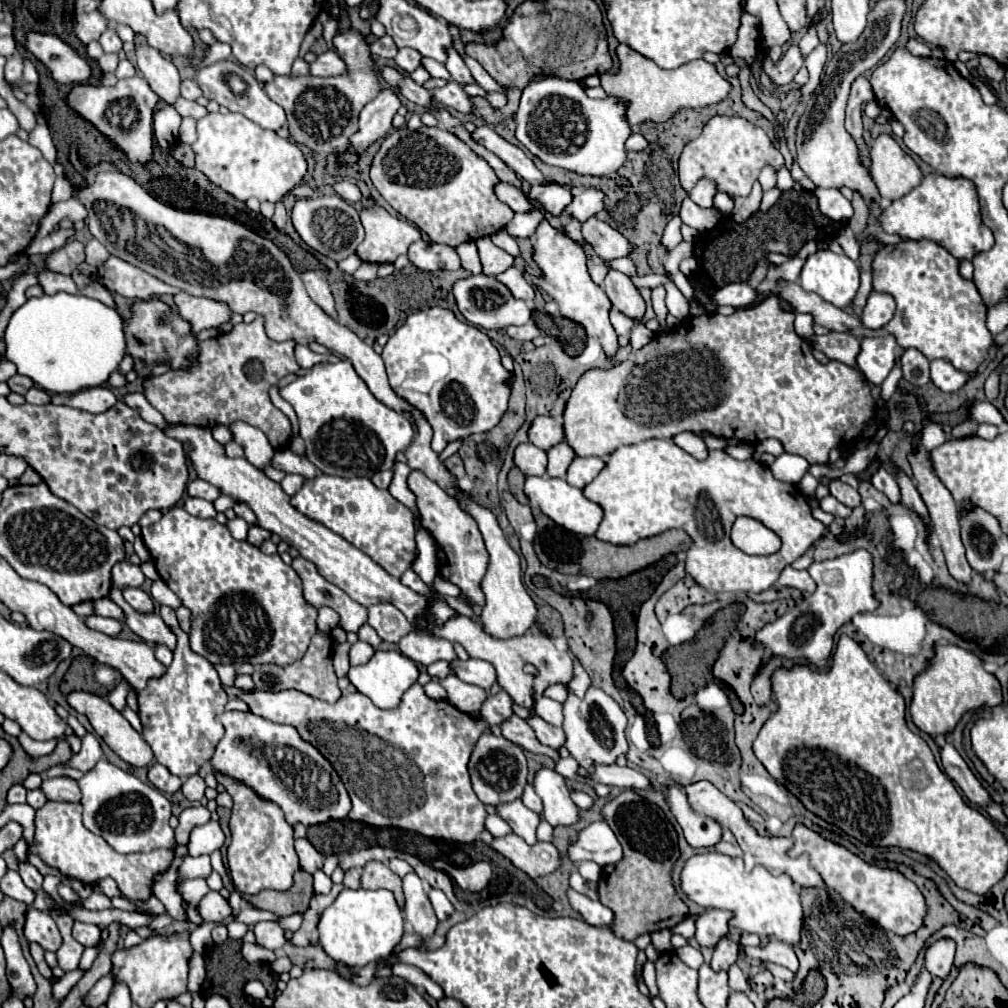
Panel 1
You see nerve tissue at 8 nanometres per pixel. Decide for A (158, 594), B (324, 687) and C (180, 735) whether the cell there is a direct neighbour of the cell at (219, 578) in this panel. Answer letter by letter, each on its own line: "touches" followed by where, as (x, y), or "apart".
A: touches (172, 590)
B: touches (291, 662)
C: touches (197, 652)

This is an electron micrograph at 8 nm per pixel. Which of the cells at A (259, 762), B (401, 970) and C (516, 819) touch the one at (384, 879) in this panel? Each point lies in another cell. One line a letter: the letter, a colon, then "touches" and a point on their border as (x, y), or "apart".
A: apart
B: apart
C: apart

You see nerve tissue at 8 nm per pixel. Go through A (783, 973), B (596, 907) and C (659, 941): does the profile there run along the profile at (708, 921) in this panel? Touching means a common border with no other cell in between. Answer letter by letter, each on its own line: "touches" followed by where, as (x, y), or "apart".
A: apart
B: apart
C: apart

